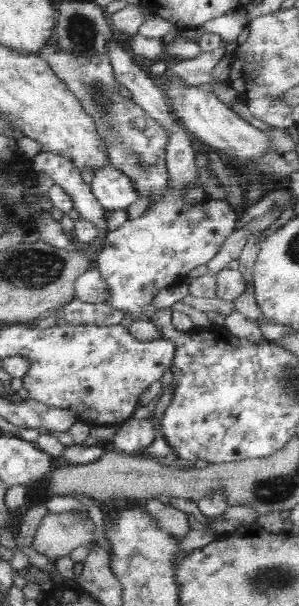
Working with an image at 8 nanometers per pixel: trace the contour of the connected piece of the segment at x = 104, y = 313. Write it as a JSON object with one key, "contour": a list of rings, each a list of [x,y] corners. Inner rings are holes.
{"contour":[[[77,297],[55,310],[55,314],[58,316],[58,325],[63,323],[115,325],[121,323],[123,318],[130,316],[126,309],[118,309],[110,303],[85,303]]]}

